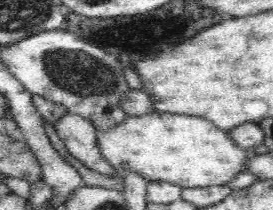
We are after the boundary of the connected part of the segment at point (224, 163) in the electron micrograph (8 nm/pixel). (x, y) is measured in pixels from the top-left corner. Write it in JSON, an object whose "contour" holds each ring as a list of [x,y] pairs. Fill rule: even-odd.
{"contour":[[[151,113],[131,117],[123,127],[98,133],[103,155],[115,166],[121,178],[125,171],[138,169],[147,180],[169,181],[181,188],[213,189],[229,185],[250,168],[254,148],[239,145],[233,131],[225,130],[206,118],[186,114]]]}

